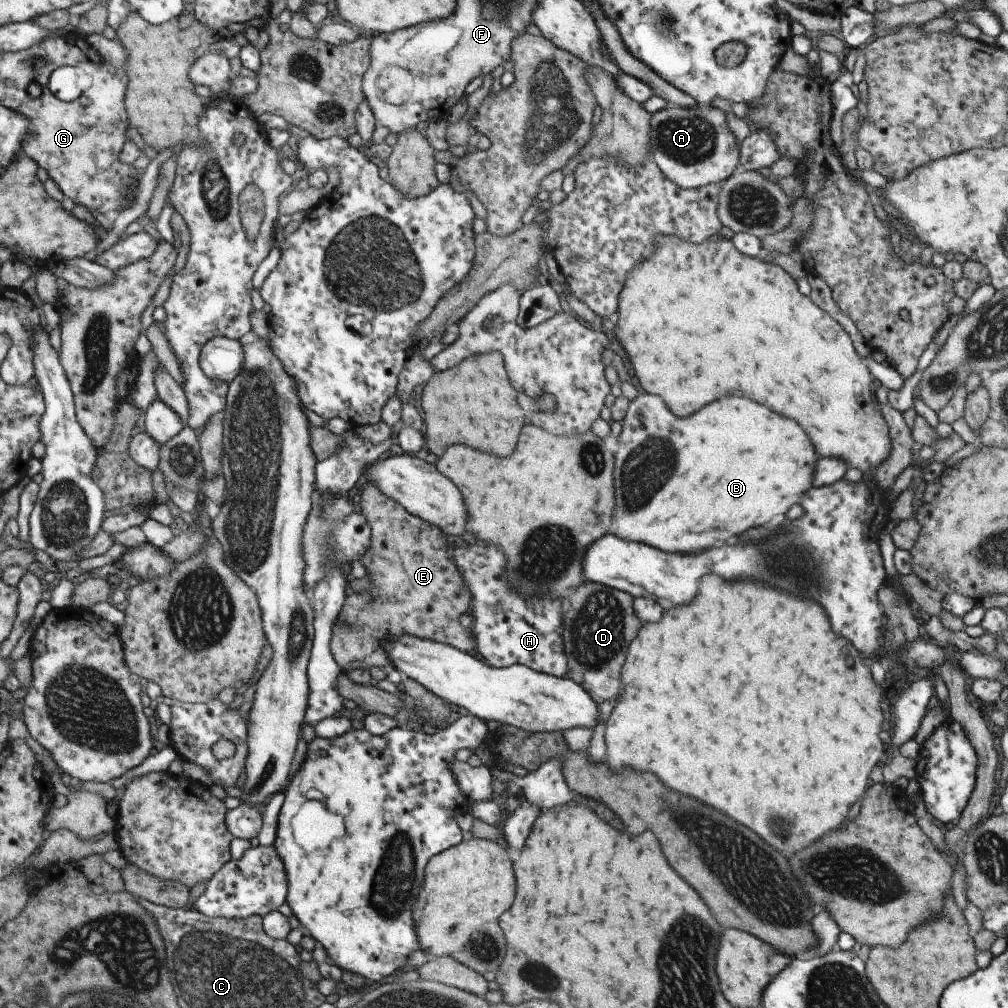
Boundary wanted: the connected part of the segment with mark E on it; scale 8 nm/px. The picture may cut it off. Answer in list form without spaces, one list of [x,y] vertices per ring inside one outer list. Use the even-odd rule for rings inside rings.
[[[371,481],[359,494],[357,511],[366,518],[370,526],[370,548],[359,562],[367,571],[365,576],[369,578],[372,588],[367,592],[346,597],[331,627],[328,647],[340,670],[348,672],[353,669],[369,670],[373,667],[392,669],[393,666],[380,644],[383,639],[403,633],[437,641],[467,653],[473,648],[474,640],[468,630],[461,627],[459,616],[463,612],[468,613],[470,592],[452,560],[448,558],[451,539],[436,526],[407,512],[396,500],[387,498]]]

